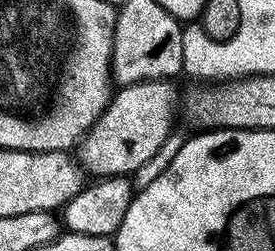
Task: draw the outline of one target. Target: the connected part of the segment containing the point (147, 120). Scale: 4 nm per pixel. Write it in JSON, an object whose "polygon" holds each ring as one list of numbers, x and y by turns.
{"polygon":[[171,80,139,81,115,90,103,115,81,139,78,161,93,178,132,175,135,169,153,164,158,151,170,140,172,116,178,113,178,97]]}

